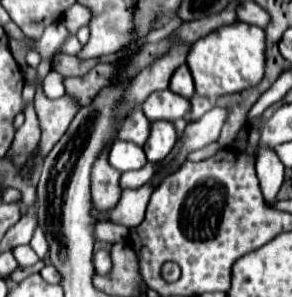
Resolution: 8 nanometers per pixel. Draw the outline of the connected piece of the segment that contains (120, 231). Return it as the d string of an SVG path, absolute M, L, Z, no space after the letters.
M96 222L96 240L98 242L106 242L106 244L114 244L120 242L124 236L128 234L126 226L114 224L114 222Z

